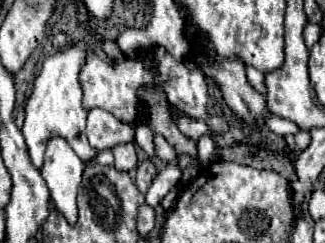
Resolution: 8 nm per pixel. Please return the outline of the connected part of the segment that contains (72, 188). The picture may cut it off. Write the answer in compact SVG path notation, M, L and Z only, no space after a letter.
M53 137L45 149L45 163L41 175L49 187L55 209L67 217L69 223L77 221L77 191L85 163L69 147L63 137Z

